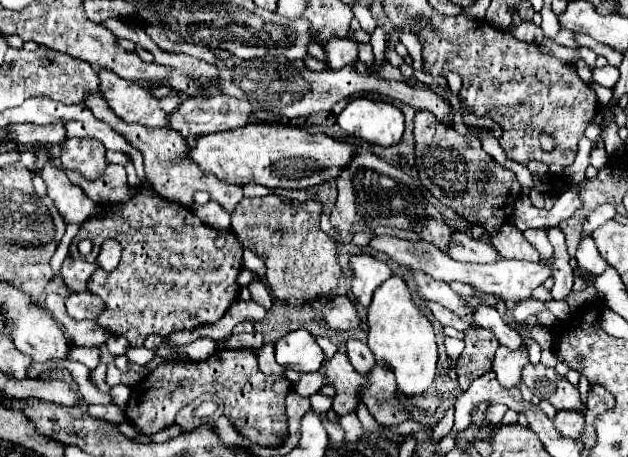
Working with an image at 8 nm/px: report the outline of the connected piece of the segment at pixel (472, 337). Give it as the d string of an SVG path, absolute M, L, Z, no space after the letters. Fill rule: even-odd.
M470 327L464 331L464 351L456 361L456 375L460 387L466 391L470 381L474 377L480 377L480 373L486 373L492 369L492 359L498 349L496 337L482 329L482 327Z

